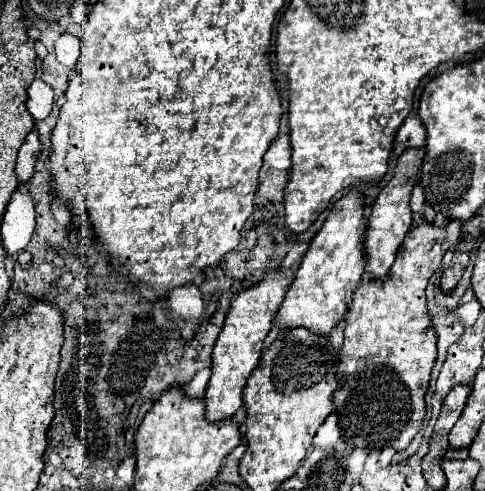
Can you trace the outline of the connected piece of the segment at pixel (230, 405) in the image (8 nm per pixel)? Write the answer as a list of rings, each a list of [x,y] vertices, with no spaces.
[[[293,270],[267,272],[267,276],[253,288],[239,292],[227,312],[225,324],[217,336],[213,354],[211,354],[211,378],[205,390],[205,418],[209,422],[221,422],[231,418],[241,408],[241,394],[247,384],[247,378],[255,370],[261,358],[261,346],[271,330],[271,320],[279,310],[279,304],[285,298],[285,292],[293,280]]]

